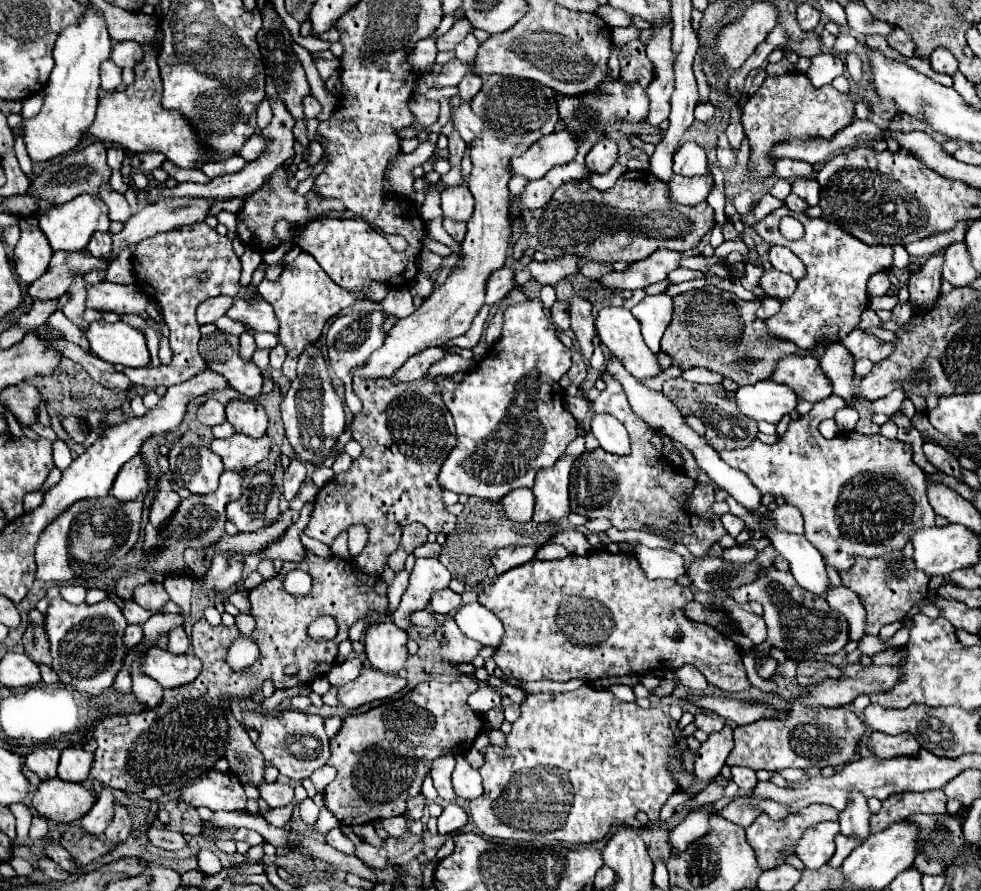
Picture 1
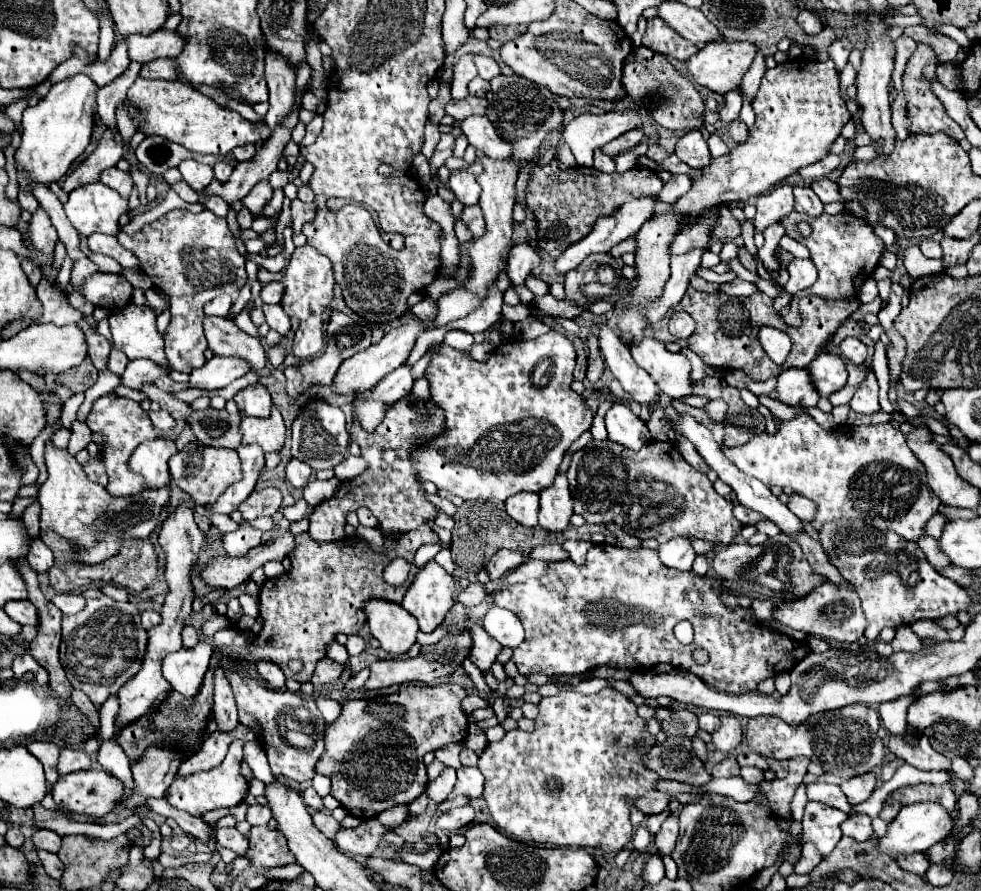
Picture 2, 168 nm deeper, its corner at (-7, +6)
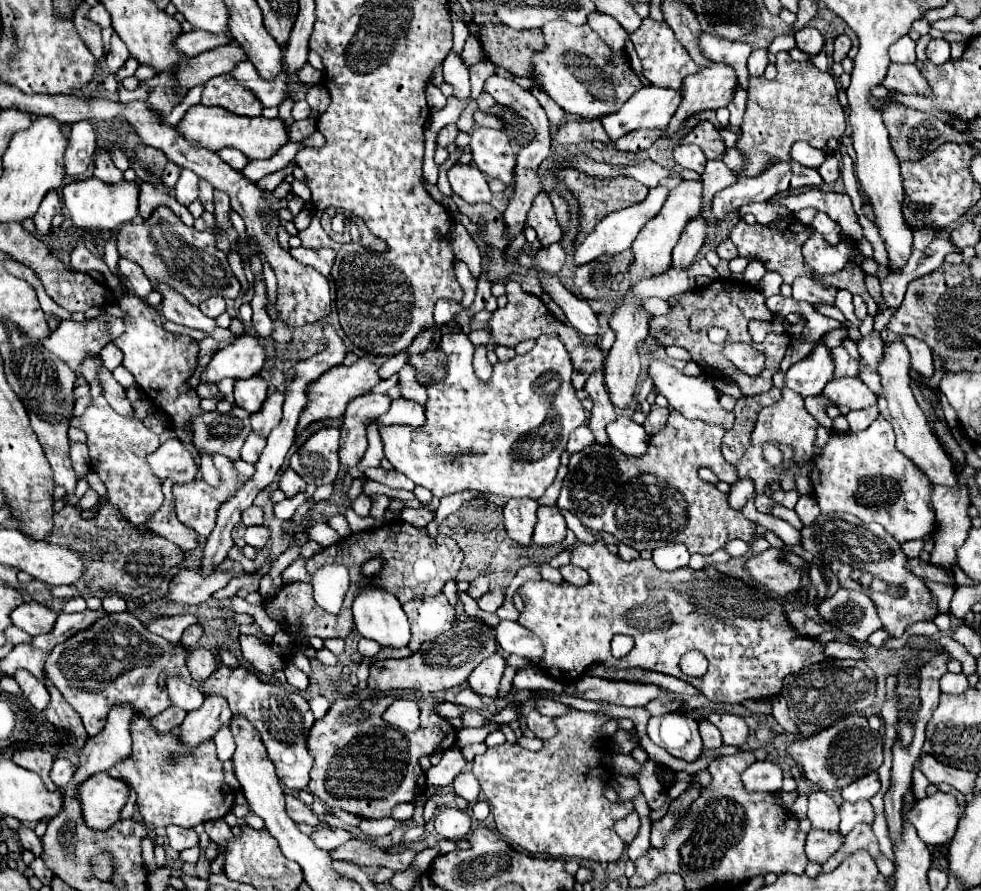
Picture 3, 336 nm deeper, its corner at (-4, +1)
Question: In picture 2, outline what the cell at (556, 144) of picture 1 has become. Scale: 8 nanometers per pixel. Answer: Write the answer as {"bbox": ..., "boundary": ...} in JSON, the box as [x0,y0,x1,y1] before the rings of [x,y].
{"bbox":[556,112,642,166],"boundary":[[[634,112],[580,114],[558,132],[556,140],[570,146],[580,166],[592,166],[594,150],[640,124],[642,122]]]}

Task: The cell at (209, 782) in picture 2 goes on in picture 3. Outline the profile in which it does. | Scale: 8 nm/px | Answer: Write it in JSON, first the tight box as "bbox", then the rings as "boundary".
{"bbox":[115,715,233,827],"boundary":[[[135,715],[131,721],[131,739],[133,755],[117,763],[115,771],[135,789],[137,807],[147,825],[195,827],[211,819],[221,819],[233,809],[233,789],[223,779],[223,763],[217,759],[211,739],[187,751],[177,735],[155,731],[143,715]]]}

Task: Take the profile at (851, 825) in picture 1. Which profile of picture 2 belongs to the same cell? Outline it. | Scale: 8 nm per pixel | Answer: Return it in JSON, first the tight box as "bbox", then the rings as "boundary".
{"bbox":[840,772,878,806],"boundary":[[[868,772],[868,774],[862,774],[862,776],[854,776],[854,778],[844,780],[844,782],[840,784],[840,788],[842,788],[842,792],[846,794],[850,806],[858,806],[860,802],[868,800],[876,786],[878,786],[876,776],[870,774],[870,772]]]}

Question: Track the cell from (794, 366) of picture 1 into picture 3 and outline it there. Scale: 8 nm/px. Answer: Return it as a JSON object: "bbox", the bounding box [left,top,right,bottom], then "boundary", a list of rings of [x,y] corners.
{"bbox":[823,377,877,409],"boundary":[[[859,377],[831,379],[823,389],[823,395],[839,405],[847,405],[849,409],[867,409],[877,405],[875,393]]]}

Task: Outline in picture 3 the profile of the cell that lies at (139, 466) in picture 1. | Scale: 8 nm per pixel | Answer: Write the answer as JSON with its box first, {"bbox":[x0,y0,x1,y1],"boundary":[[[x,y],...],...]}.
{"bbox":[147,439,197,483],"boundary":[[[167,439],[161,447],[147,457],[149,467],[159,479],[173,479],[177,483],[189,483],[197,475],[197,463],[179,439]]]}

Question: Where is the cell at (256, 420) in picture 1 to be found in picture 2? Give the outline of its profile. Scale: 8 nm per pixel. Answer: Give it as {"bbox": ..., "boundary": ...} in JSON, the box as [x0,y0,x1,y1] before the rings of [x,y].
{"bbox":[234,384,272,418],"boundary":[[[254,384],[254,386],[248,386],[248,388],[240,390],[234,396],[234,402],[236,402],[236,406],[238,406],[242,416],[268,418],[270,410],[272,410],[270,392],[264,386],[260,386],[260,384]]]}

